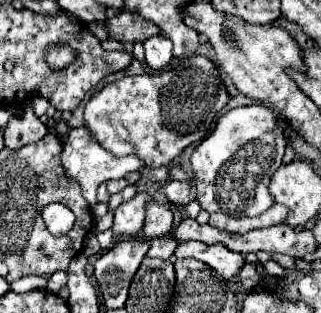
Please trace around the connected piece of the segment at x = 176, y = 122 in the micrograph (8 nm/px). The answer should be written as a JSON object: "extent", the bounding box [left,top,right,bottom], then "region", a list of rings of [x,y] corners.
{"extent":[85,55,227,167],"region":[[[193,55],[171,71],[157,75],[123,77],[105,85],[85,105],[85,127],[97,143],[117,157],[137,155],[147,167],[171,163],[181,151],[205,139],[215,125],[217,113],[227,103],[227,91],[219,71],[207,57]]]}

